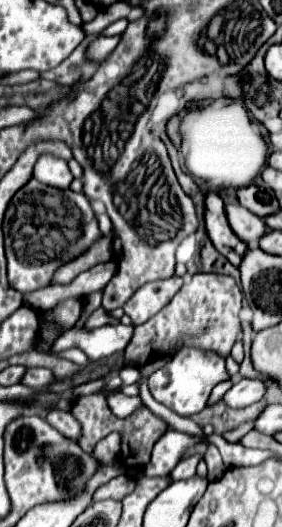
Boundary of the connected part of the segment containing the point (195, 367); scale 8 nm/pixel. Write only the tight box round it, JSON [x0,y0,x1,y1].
[148,346,230,416]

